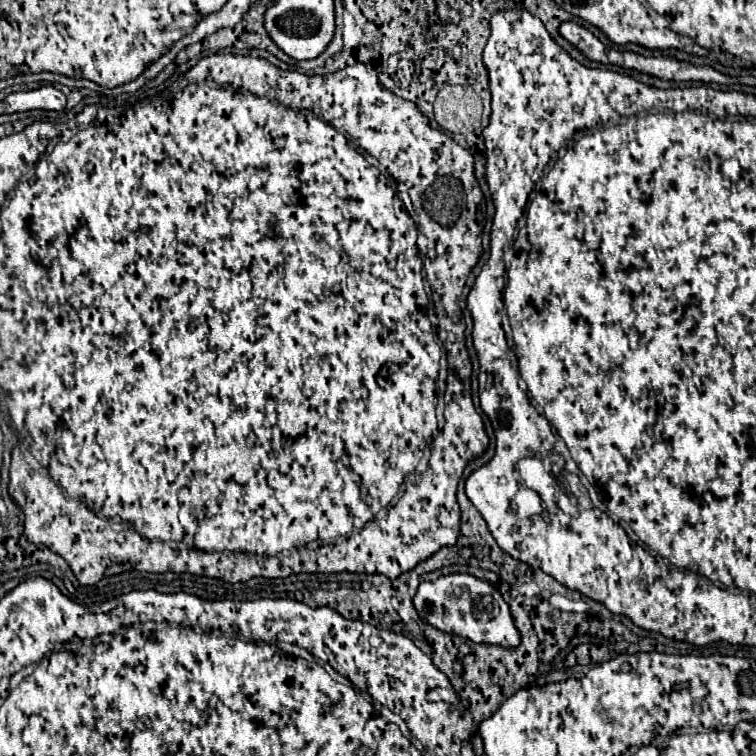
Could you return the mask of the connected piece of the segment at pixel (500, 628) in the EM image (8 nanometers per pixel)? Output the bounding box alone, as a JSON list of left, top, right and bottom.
[412,574,520,648]

